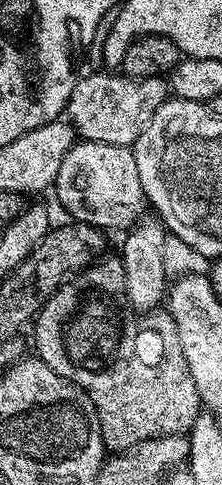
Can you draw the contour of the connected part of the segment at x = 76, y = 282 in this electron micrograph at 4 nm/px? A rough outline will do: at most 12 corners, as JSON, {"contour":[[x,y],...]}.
{"contour":[[121,257],[32,322],[89,396],[107,451],[189,435],[204,407],[166,308],[126,301]]}

